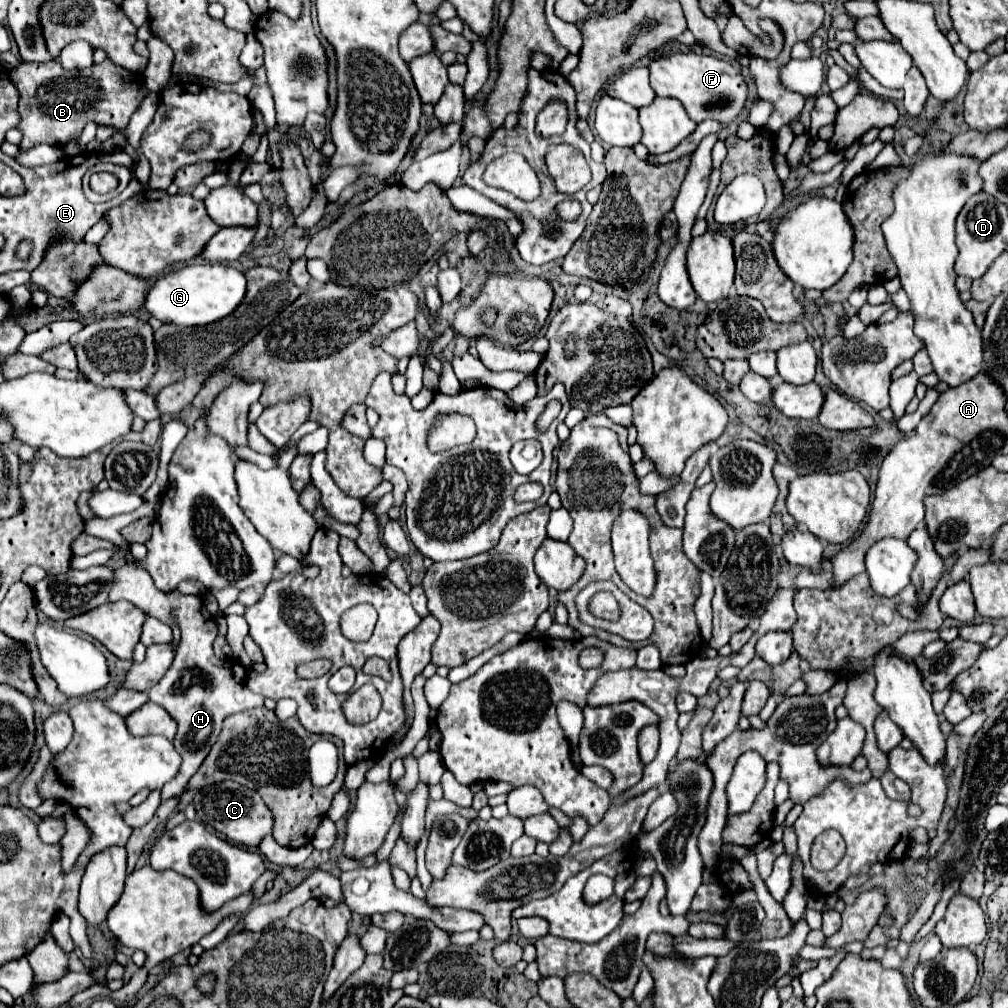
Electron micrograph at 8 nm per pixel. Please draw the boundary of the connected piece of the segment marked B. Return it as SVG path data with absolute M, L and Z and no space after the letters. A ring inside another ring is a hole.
M110 59L100 65L92 65L88 69L72 69L66 71L60 63L26 63L22 61L14 73L10 73L18 93L18 113L22 131L20 149L30 149L38 143L62 145L72 137L78 137L88 121L96 125L112 125L122 129L128 125L132 113L140 105L140 101L112 101L112 95L128 95L128 91L148 91L142 77L128 73L126 69L114 65Z

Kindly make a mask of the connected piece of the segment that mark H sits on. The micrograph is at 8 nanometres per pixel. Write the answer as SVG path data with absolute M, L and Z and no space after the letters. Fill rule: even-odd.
M145 502L136 511L118 515L108 521L102 521L102 519L86 521L84 531L94 537L110 539L112 543L118 543L124 551L126 565L116 569L116 573L114 573L114 587L110 591L110 601L120 601L120 599L130 601L132 605L140 607L146 615L162 619L162 623L166 623L166 625L170 625L172 621L176 621L180 625L182 643L176 651L174 663L166 671L164 679L160 679L160 683L156 683L148 691L150 701L162 705L170 713L170 717L178 723L178 731L176 731L176 737L172 743L174 743L176 751L182 755L182 767L180 767L178 775L170 783L166 783L166 787L162 787L162 799L170 799L174 795L184 793L186 783L198 771L198 767L210 753L214 741L218 739L224 719L232 713L240 713L240 711L254 709L254 707L264 707L264 697L258 693L252 693L246 687L246 669L240 663L224 661L214 655L212 645L216 639L216 621L206 611L202 597L184 595L178 591L170 591L170 593L158 591L150 579L150 573L144 567L136 565L136 557L130 553L130 549L126 547L126 541L122 539L122 529L140 517L156 515L156 511L159 509L160 503Z

